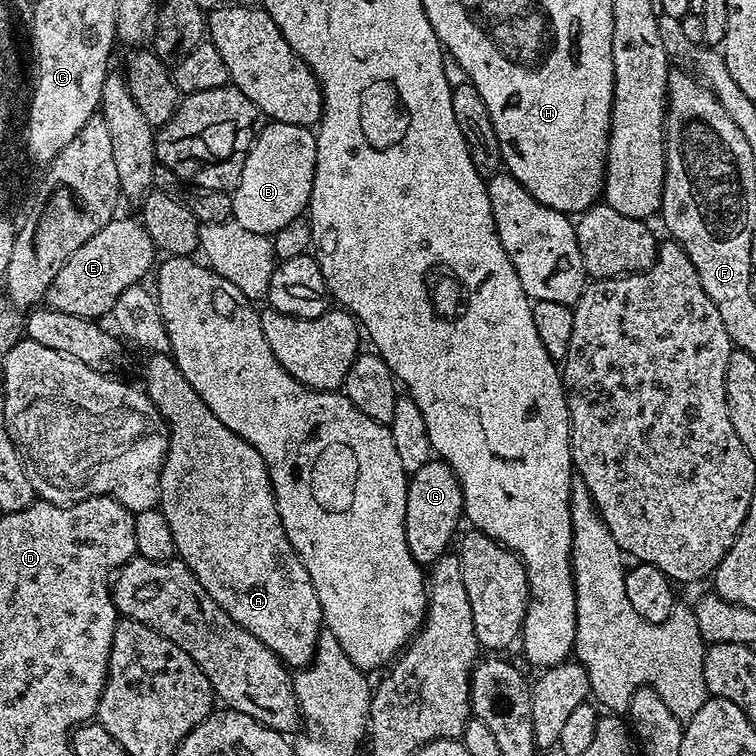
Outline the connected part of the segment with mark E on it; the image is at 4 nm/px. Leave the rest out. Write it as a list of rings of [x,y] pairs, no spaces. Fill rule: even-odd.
[[[114,218],[102,226],[90,242],[82,242],[82,246],[70,254],[66,266],[53,277],[50,304],[55,311],[85,318],[107,317],[120,291],[131,284],[141,283],[145,279],[143,276],[153,271],[158,249],[150,234],[139,219],[120,219]]]

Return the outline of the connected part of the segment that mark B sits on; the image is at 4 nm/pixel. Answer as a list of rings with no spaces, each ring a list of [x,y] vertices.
[[[273,120],[265,123],[263,127],[257,131],[256,139],[252,142],[252,147],[248,149],[246,154],[246,162],[242,166],[242,178],[238,182],[238,186],[232,189],[230,195],[232,198],[232,220],[238,226],[244,227],[246,230],[253,231],[254,234],[264,237],[271,237],[278,230],[282,230],[282,226],[286,226],[290,222],[301,219],[305,215],[308,200],[312,197],[312,187],[314,186],[314,174],[316,173],[316,134],[312,128],[303,128],[297,124],[287,124],[286,122],[278,122]]]

